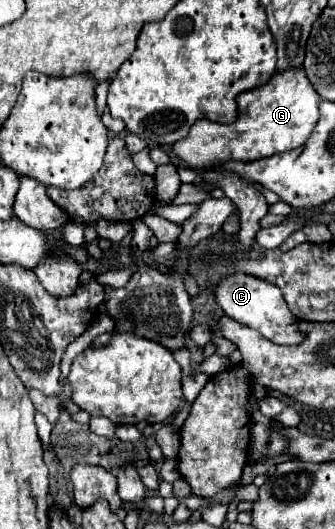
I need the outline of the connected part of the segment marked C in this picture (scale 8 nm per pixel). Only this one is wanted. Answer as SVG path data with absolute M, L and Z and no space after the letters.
M245 273L227 275L221 279L221 283L217 287L213 287L213 295L215 295L215 303L229 317L259 331L265 339L269 339L277 345L295 345L303 339L297 329L297 317L289 311L281 291L267 281L259 281L257 277L245 275Z

